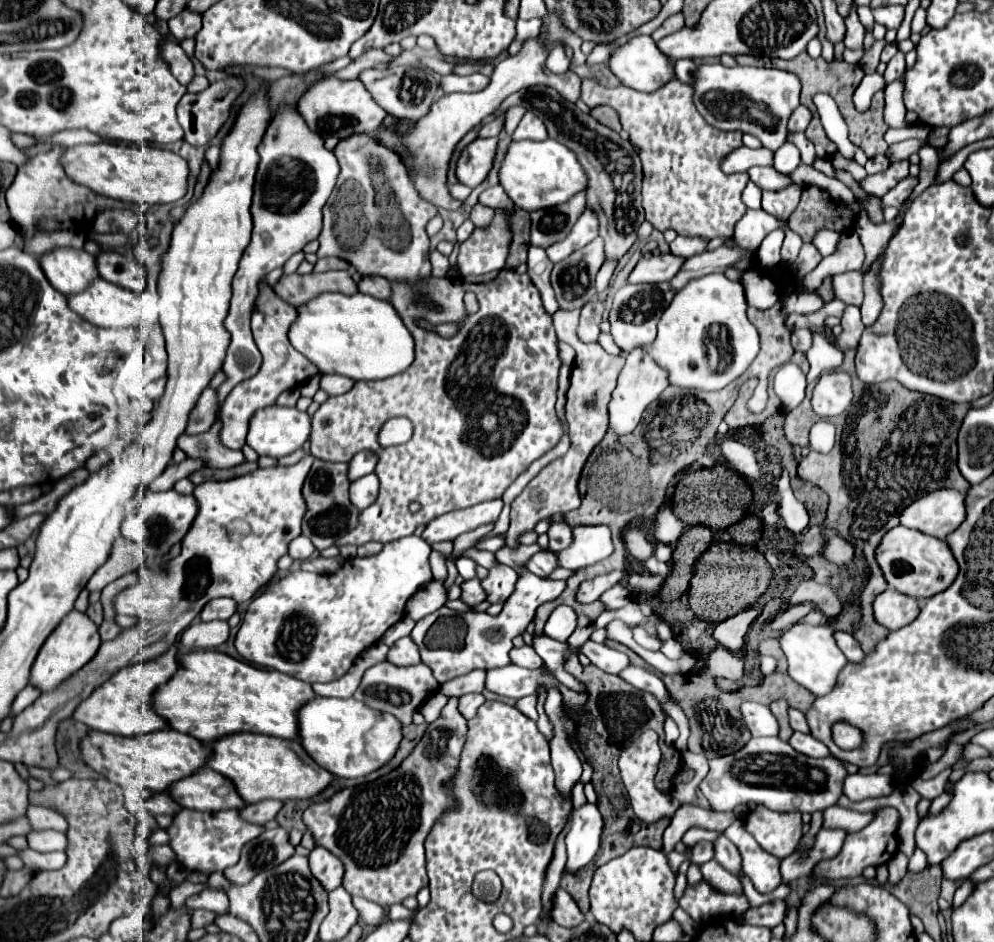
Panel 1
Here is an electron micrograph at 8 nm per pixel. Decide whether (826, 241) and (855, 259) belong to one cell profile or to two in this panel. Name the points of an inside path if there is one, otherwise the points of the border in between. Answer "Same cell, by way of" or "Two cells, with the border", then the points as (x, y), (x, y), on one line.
Two cells, with the border (823, 257), (831, 255), (836, 250), (841, 232)

